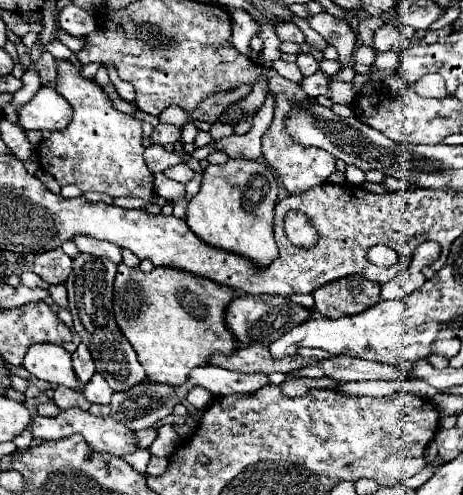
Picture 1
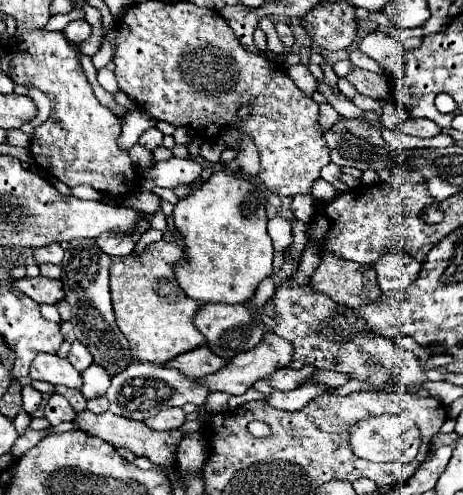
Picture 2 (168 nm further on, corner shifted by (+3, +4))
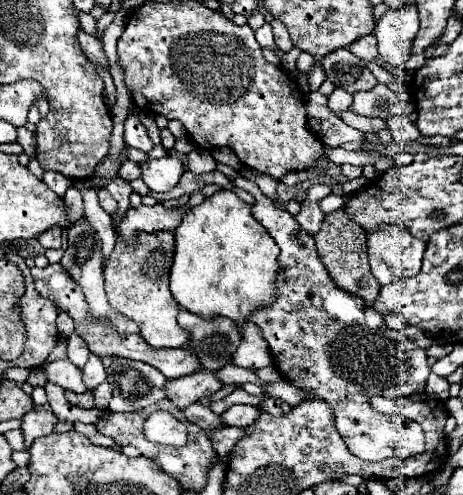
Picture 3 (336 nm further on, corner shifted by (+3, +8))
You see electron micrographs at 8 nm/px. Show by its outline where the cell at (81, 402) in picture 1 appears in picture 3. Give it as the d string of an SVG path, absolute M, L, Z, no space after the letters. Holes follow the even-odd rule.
M66 392L66 400L78 408L94 408L94 396L90 392L84 392L84 394Z

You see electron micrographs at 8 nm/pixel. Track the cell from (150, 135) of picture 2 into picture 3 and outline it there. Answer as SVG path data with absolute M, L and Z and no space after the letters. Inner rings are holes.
M128 114L128 120L126 120L126 130L124 130L124 140L130 148L138 148L142 152L150 152L154 148L152 140L148 138L144 126L140 124L138 116L136 114Z

